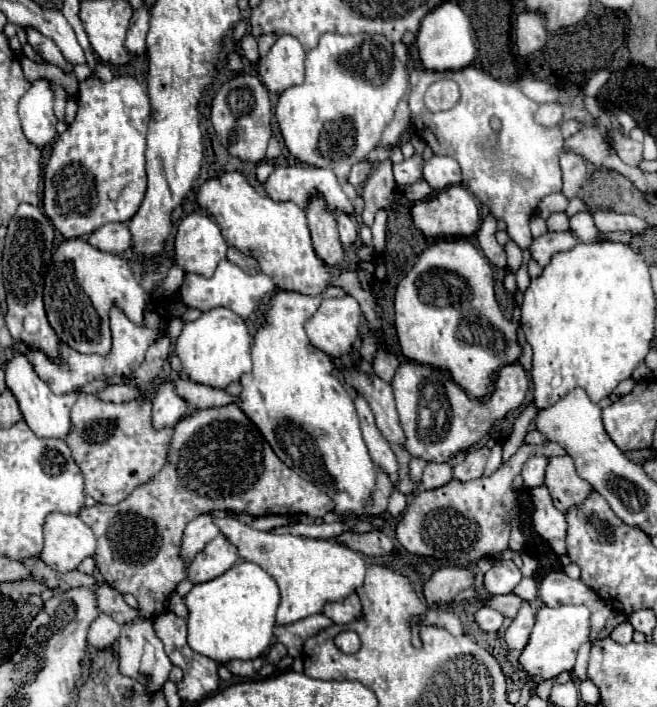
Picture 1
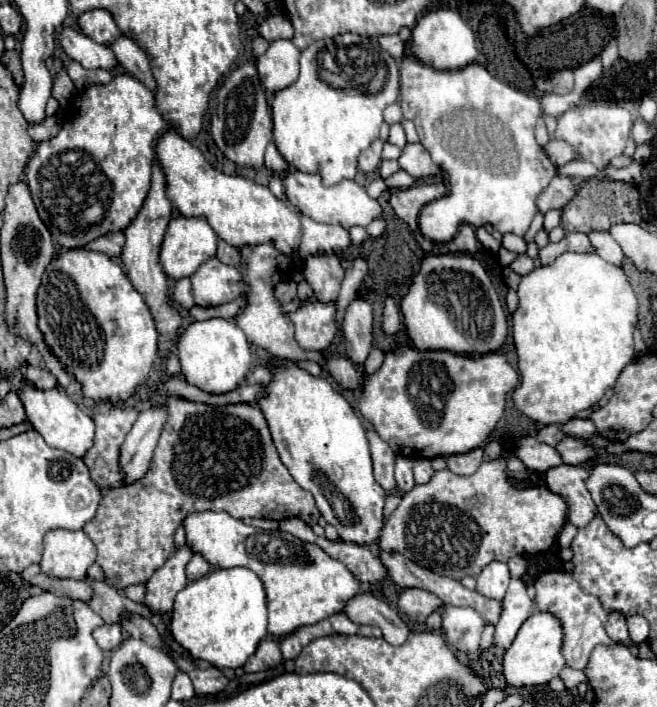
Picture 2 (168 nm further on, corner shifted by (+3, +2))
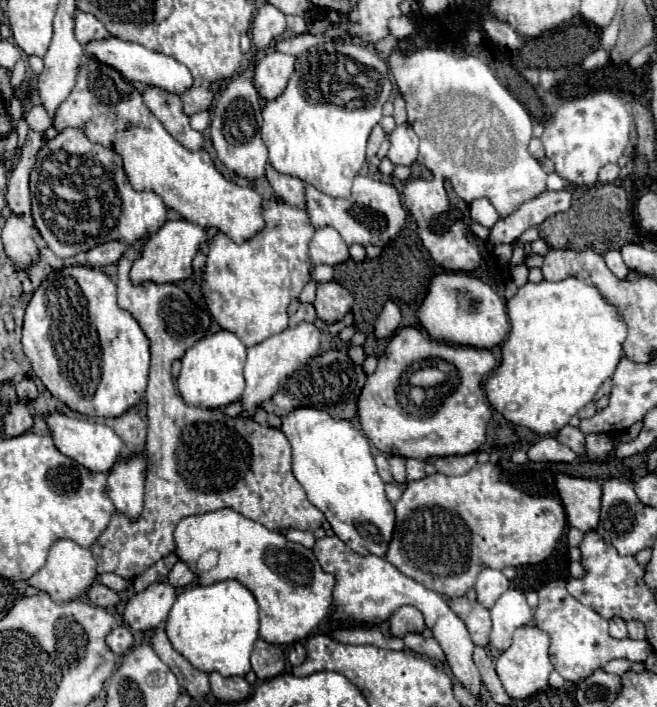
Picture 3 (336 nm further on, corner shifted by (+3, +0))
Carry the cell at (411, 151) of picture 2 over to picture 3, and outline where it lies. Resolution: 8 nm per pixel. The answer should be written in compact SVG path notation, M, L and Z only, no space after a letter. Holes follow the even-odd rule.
M410 124L396 126L390 134L390 152L388 158L394 166L412 166L418 158L418 136L414 134Z

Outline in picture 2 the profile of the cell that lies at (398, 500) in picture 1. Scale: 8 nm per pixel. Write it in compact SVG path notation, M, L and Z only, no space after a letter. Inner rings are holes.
M368 432L368 442L370 442L370 452L372 452L376 482L388 492L396 490L396 482L394 482L396 454L390 450L390 446L376 432Z

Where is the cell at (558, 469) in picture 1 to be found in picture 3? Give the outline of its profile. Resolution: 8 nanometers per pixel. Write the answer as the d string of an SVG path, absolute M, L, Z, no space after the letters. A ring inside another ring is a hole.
M558 474L556 490L564 504L570 526L574 526L582 532L590 532L598 526L600 492L602 492L598 480Z

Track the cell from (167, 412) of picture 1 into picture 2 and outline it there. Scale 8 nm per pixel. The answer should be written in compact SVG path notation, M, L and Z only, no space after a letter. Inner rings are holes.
M154 406L142 412L134 426L130 428L126 440L120 446L120 474L124 486L138 482L148 472L164 424L166 424L164 406Z

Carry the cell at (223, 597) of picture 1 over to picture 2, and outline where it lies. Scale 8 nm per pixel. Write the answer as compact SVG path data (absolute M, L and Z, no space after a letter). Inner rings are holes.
M248 568L212 570L178 592L170 630L174 640L194 658L206 660L220 670L242 668L266 636L266 592L262 580Z

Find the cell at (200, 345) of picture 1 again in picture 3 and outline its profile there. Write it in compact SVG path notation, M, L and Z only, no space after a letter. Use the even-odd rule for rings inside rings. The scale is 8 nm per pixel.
M226 330L208 334L186 350L178 376L178 390L188 404L200 404L204 408L222 408L238 402L244 392L244 362L246 346L238 336Z

